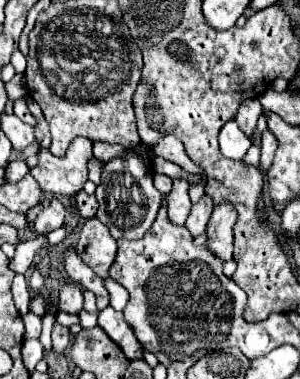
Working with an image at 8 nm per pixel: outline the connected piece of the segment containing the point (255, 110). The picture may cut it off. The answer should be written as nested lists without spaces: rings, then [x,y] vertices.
[[[256,98],[244,100],[244,102],[240,104],[238,114],[236,114],[236,120],[238,120],[238,126],[240,126],[240,130],[242,130],[244,134],[252,136],[252,132],[254,132],[254,128],[256,128],[256,120],[260,118],[262,110],[264,110],[264,108],[262,108],[262,104],[258,104]]]

